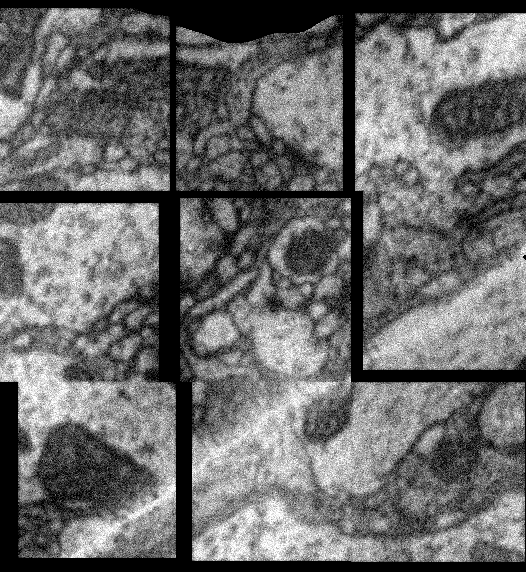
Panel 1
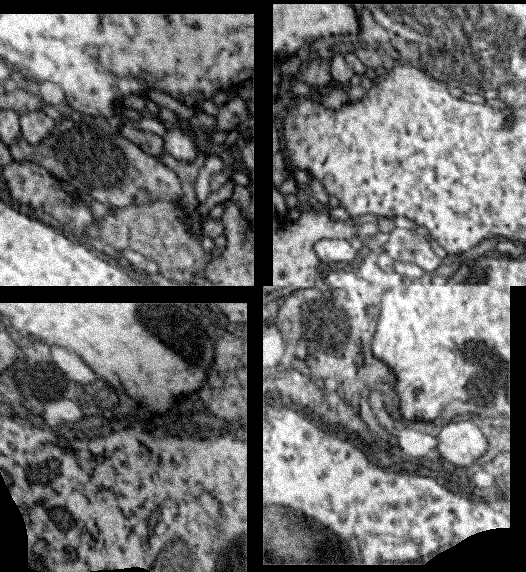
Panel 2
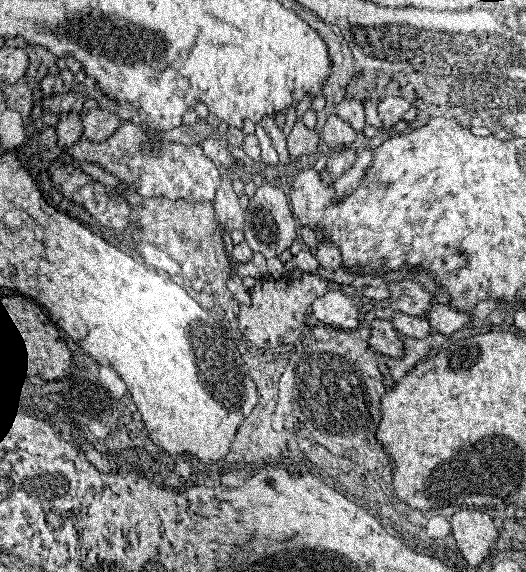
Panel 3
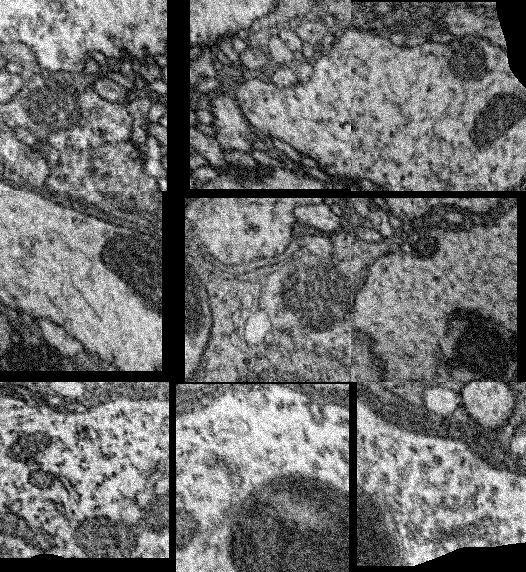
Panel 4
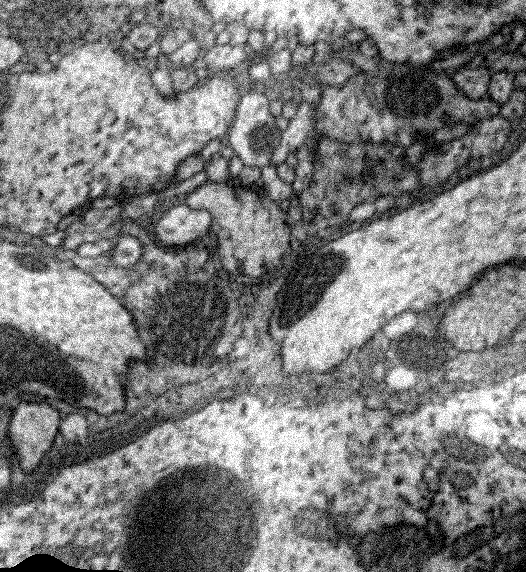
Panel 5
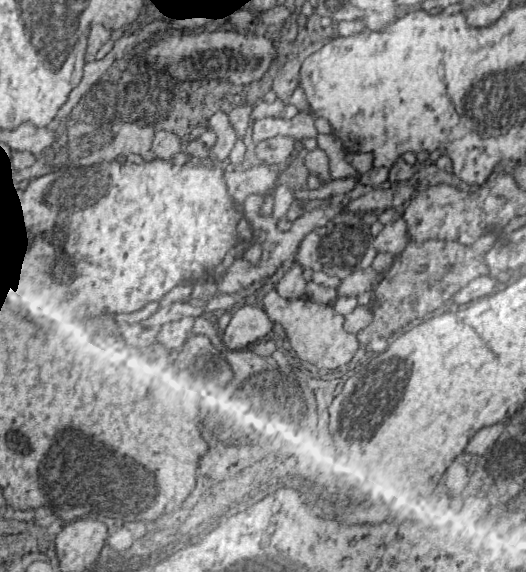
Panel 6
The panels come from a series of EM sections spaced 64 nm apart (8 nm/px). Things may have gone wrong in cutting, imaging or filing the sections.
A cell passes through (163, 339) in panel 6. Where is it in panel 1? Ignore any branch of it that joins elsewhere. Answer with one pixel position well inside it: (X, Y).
(123, 351)

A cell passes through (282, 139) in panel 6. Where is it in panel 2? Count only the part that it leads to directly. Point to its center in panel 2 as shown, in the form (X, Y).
(341, 72)

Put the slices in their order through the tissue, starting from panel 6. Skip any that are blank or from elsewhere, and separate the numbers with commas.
6, 1, 3, 5, 4, 2

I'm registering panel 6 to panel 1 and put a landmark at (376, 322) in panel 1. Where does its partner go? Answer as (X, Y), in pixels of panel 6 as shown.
(400, 333)

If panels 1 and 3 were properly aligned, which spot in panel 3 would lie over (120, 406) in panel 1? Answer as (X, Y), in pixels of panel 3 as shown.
(447, 413)

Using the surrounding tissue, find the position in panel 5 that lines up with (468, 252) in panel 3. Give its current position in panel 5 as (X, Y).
(44, 196)

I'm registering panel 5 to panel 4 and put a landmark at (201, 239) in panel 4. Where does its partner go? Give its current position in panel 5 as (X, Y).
(284, 249)

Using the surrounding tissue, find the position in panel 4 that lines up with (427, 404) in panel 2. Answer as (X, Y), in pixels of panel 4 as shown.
(426, 367)

